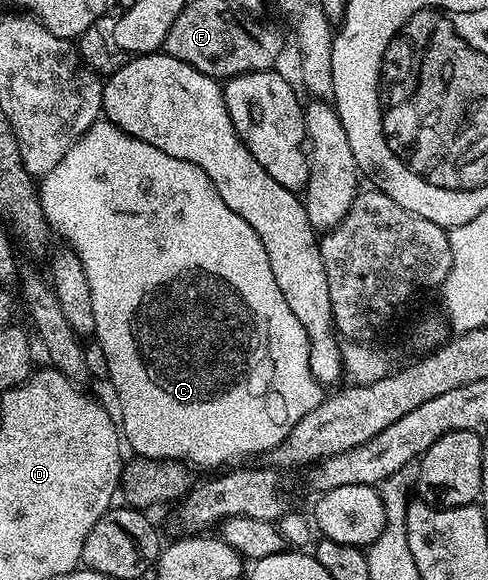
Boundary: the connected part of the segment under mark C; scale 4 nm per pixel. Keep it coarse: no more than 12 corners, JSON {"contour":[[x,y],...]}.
{"contour":[[99,121],[41,176],[135,456],[322,403],[260,237]]}

